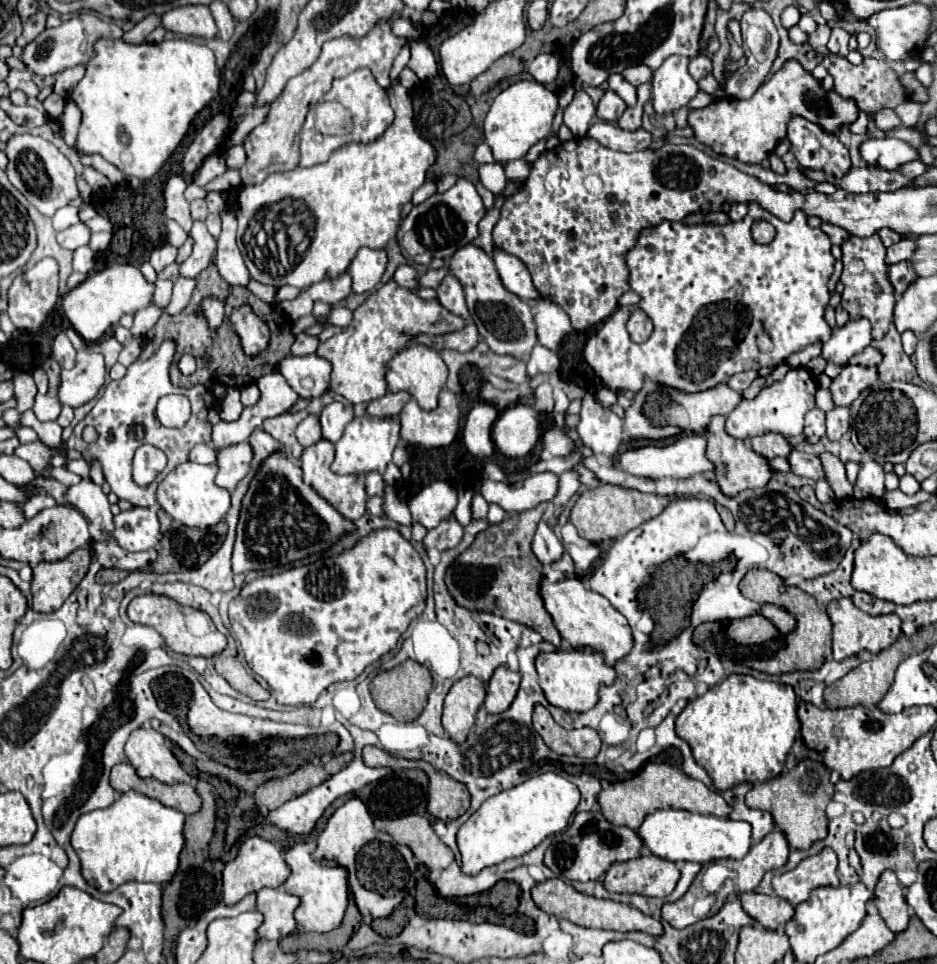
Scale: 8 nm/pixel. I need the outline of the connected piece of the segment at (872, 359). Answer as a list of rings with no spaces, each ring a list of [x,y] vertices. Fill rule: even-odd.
[[[868,346],[868,350],[862,350],[860,354],[848,360],[850,366],[876,366],[876,362],[880,362],[880,354],[872,346]]]

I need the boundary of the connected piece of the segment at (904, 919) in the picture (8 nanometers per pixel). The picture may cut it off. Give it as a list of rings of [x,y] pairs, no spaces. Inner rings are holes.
[[[886,870],[880,876],[874,896],[876,896],[874,902],[880,910],[880,916],[884,918],[886,926],[894,934],[904,932],[910,922],[910,912],[908,912],[908,904],[906,904],[906,896],[904,896],[904,884],[900,884],[900,880],[896,878],[896,872]]]

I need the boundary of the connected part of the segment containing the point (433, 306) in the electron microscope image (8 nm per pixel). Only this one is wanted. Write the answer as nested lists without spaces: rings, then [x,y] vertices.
[[[394,280],[386,282],[384,286],[380,286],[376,292],[372,292],[368,296],[366,302],[362,302],[356,310],[354,310],[354,318],[352,322],[342,330],[342,334],[336,334],[332,338],[328,338],[326,342],[322,342],[316,350],[316,356],[328,360],[332,364],[332,378],[330,378],[330,390],[334,394],[344,396],[350,404],[360,404],[360,402],[372,402],[378,400],[386,394],[386,382],[384,382],[384,368],[386,362],[402,348],[406,348],[410,344],[410,340],[418,334],[448,334],[454,330],[460,330],[466,322],[452,314],[450,310],[446,310],[444,306],[440,306],[440,302],[436,300],[422,300],[416,292],[408,290],[408,288],[400,288],[396,286]]]

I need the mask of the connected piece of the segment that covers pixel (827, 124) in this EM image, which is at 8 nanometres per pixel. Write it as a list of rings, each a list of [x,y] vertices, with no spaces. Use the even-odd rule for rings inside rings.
[[[788,60],[756,90],[750,100],[724,98],[702,110],[690,110],[688,124],[694,130],[694,138],[710,146],[716,154],[724,154],[746,164],[760,164],[774,152],[776,144],[786,138],[786,124],[792,116],[804,116],[810,122],[824,126],[824,130],[834,132],[836,128],[856,120],[858,106],[850,98],[840,98],[834,90],[824,92],[810,72],[806,72],[796,60]]]

